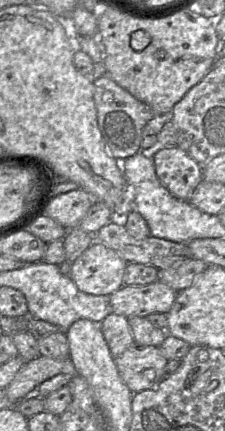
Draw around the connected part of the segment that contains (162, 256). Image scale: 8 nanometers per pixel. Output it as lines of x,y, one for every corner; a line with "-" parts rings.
112,220
96,234
100,241
116,251
127,263
135,262
167,269
191,257
188,243
178,243
154,236
142,239
133,237
122,224
122,220

